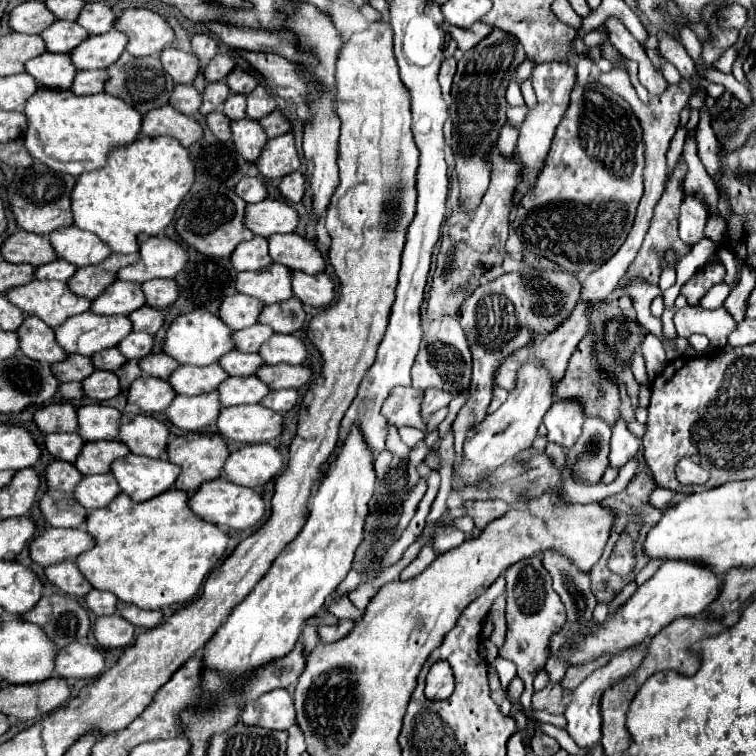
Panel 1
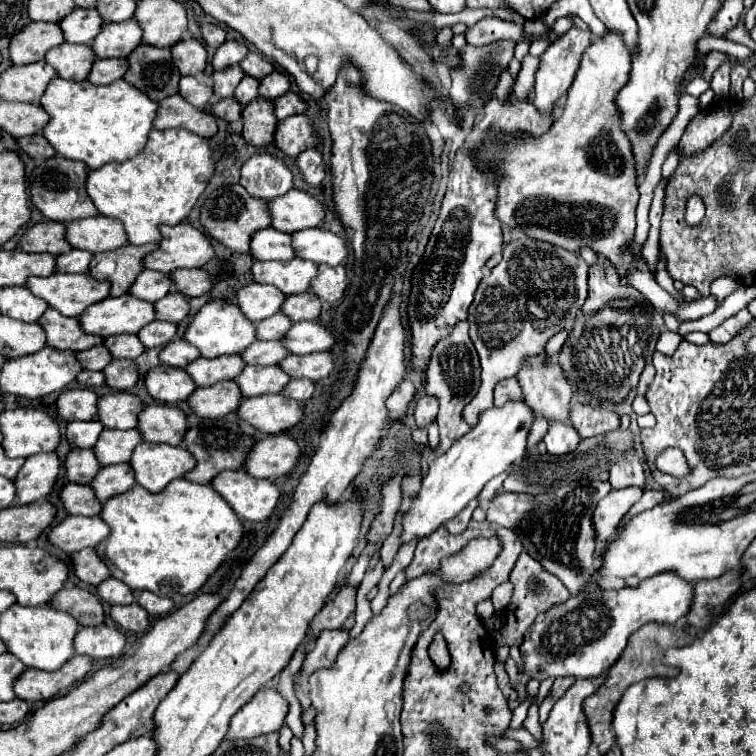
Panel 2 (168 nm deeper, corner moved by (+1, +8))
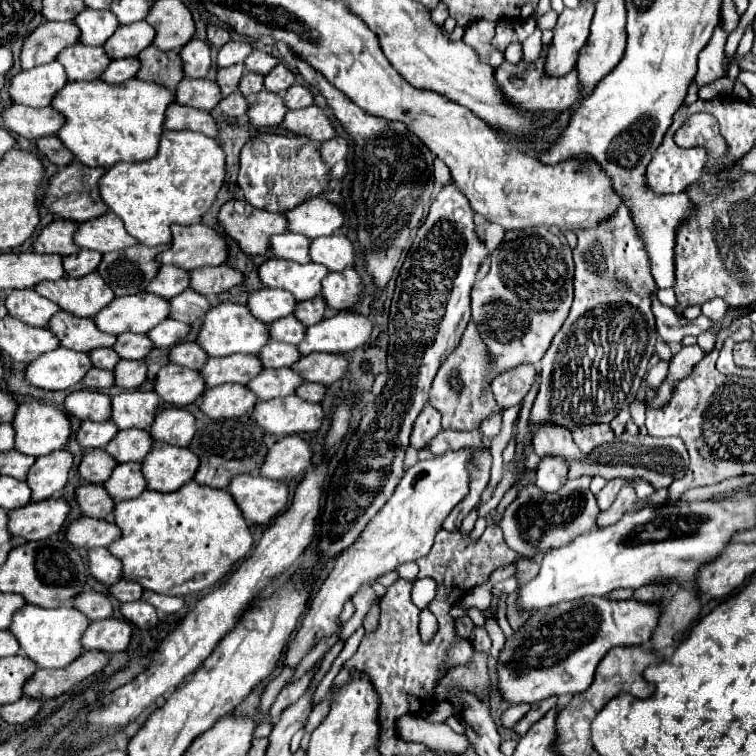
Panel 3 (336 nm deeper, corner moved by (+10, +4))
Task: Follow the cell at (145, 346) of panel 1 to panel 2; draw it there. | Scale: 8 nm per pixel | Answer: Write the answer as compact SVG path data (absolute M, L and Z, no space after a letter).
M153 321L153 323L145 325L137 335L139 335L141 343L145 343L145 347L163 347L173 339L175 333L177 333L177 323Z

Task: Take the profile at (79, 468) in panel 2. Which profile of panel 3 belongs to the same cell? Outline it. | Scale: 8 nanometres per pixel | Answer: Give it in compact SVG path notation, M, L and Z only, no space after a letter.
M88 449L78 465L78 475L88 483L100 485L108 479L114 467L116 467L116 461L104 449Z

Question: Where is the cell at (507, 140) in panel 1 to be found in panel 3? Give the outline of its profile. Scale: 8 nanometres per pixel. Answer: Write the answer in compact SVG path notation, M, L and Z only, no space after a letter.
M482 19L476 21L476 23L470 23L464 31L462 41L472 45L472 49L480 55L482 63L498 67L502 63L502 53L496 51L490 43L492 37L494 37L494 27L496 27L496 23L488 23L488 21L482 21Z

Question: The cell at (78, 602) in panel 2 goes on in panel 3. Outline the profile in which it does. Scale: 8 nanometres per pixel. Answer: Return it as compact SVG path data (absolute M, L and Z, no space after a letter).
M84 591L76 595L76 599L72 599L72 605L76 605L80 613L88 615L90 621L98 621L112 615L112 603L108 601L106 595L96 591Z

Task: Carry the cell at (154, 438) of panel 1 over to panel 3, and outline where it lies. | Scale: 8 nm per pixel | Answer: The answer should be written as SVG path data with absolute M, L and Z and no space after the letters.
M176 407L158 411L150 427L150 435L154 441L164 441L176 447L188 447L194 433L196 433L194 417L188 411Z

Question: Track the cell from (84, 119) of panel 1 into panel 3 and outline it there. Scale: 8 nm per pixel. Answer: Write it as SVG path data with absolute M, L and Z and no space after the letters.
M96 79L96 81L88 81L88 83L80 83L80 81L66 83L54 95L50 107L60 111L60 115L64 117L64 125L60 127L56 137L64 143L64 147L68 147L68 151L74 155L74 159L84 163L86 167L112 167L114 163L120 163L120 161L146 161L156 155L158 143L160 143L160 133L164 131L164 127L162 127L164 111L170 101L174 101L174 93L156 83L128 79L120 85L108 85L100 79Z

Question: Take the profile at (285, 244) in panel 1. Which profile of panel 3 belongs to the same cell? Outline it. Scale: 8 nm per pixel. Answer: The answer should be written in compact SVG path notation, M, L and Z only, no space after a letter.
M328 235L312 239L310 259L326 265L328 271L342 271L354 263L354 247L344 235Z

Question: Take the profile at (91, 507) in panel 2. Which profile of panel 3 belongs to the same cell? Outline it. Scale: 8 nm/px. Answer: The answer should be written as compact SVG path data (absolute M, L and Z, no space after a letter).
M80 485L76 489L76 501L82 515L94 519L108 519L114 509L114 501L100 485Z

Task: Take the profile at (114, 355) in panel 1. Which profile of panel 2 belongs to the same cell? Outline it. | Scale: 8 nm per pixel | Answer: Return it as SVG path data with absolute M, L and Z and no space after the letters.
M131 333L107 337L105 345L109 347L109 351L113 351L115 359L137 359L145 351L145 345L139 341L139 337Z

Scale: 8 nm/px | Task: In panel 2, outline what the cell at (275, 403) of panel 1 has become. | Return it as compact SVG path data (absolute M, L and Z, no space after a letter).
M291 379L289 387L285 387L283 395L289 395L291 399L297 399L297 401L307 401L307 399L311 399L313 391L315 391L313 381L309 381L309 379Z

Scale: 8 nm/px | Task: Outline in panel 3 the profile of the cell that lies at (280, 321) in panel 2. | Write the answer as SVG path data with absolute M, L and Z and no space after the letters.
M294 315L272 321L268 325L268 329L270 329L270 337L276 341L282 341L282 343L298 345L304 339L304 325Z

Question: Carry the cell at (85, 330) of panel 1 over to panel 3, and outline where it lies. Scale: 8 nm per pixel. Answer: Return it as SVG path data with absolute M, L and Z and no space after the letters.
M152 293L116 297L100 315L94 315L94 323L100 331L110 335L120 333L146 333L168 317L168 301Z

